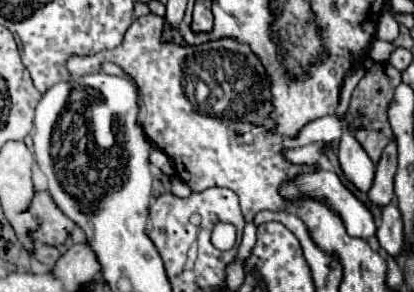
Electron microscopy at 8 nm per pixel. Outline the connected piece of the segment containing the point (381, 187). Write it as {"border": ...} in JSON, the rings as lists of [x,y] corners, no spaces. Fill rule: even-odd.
{"border":[[[392,139],[376,165],[376,177],[368,191],[368,197],[374,205],[388,205],[392,201],[396,165],[398,165],[398,151],[396,151],[396,139]]]}

